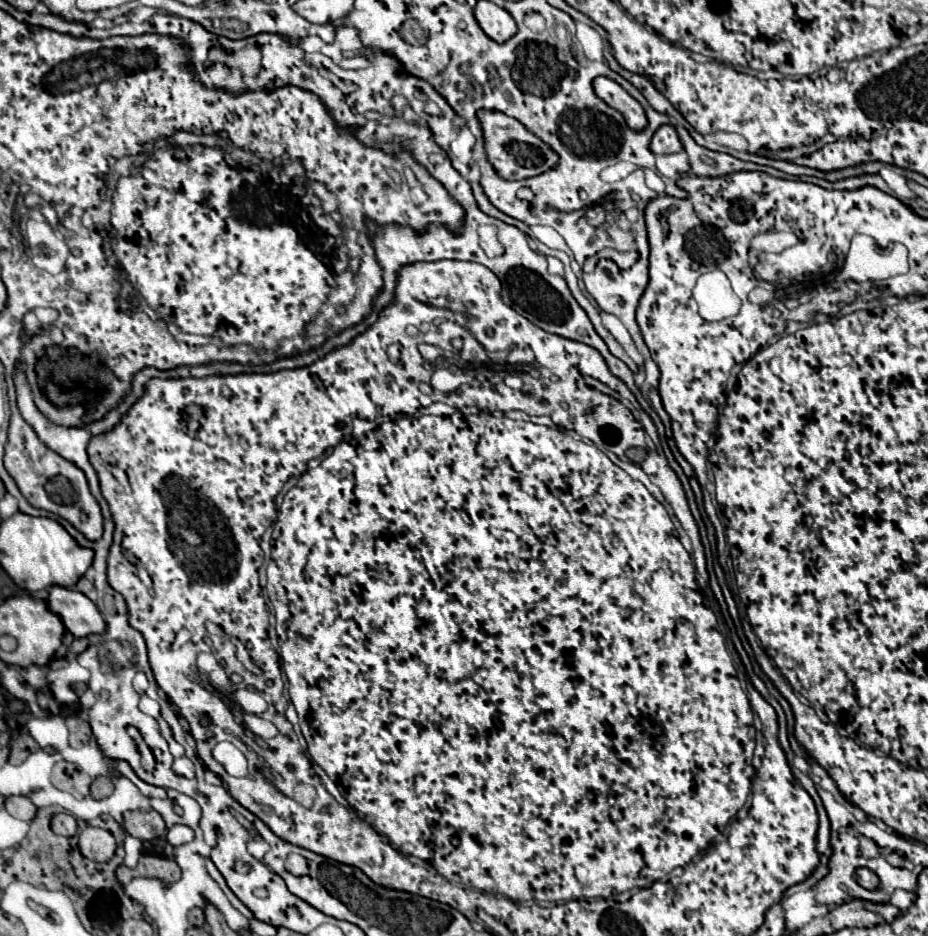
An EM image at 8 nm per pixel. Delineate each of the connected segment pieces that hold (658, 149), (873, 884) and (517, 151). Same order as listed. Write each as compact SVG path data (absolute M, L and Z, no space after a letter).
M661 126L651 140L651 150L653 154L673 154L681 152L683 144L673 126Z
M857 868L857 870L855 870L855 876L857 876L857 882L859 882L863 888L867 888L867 890L877 888L877 884L879 884L879 878L877 878L869 868Z
M485 108L477 112L477 118L479 118L481 130L483 130L487 160L491 162L491 166L495 168L495 172L501 178L505 178L505 180L523 180L523 178L537 176L537 174L553 168L557 164L555 152L551 152L551 148L547 148L547 144L543 144L543 140L539 140L535 134L531 134L515 118L509 118L503 112L485 110Z

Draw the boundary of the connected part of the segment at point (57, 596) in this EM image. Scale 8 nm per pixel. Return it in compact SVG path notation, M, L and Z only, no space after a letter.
M53 586L47 596L47 608L63 620L75 638L105 632L105 620L97 606L77 590Z

